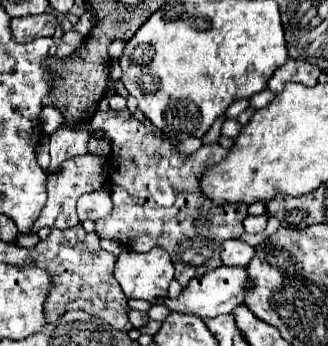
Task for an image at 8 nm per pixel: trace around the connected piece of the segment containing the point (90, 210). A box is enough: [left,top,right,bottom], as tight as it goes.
[78,191,110,221]

